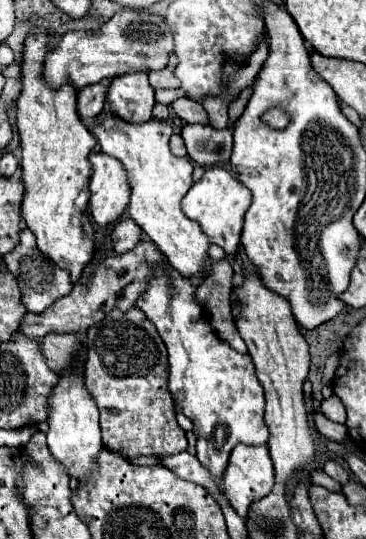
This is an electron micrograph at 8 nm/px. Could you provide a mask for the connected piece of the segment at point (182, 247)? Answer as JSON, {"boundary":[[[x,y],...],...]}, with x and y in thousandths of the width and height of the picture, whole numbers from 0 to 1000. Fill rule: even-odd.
{"boundary":[[[292,195],[281,210],[281,221],[249,239],[249,247],[265,254],[276,280],[325,295],[347,317],[347,340],[358,347],[358,373],[347,388],[358,406],[407,436],[407,443],[434,458],[434,466],[500,514],[533,514],[549,503],[571,506],[577,481],[566,477],[566,436],[555,436],[544,417],[511,406],[495,391],[495,369],[527,343],[527,306],[511,291],[478,291],[467,284],[467,228],[434,221],[413,221],[402,228],[374,232],[347,228],[320,217]]]}

